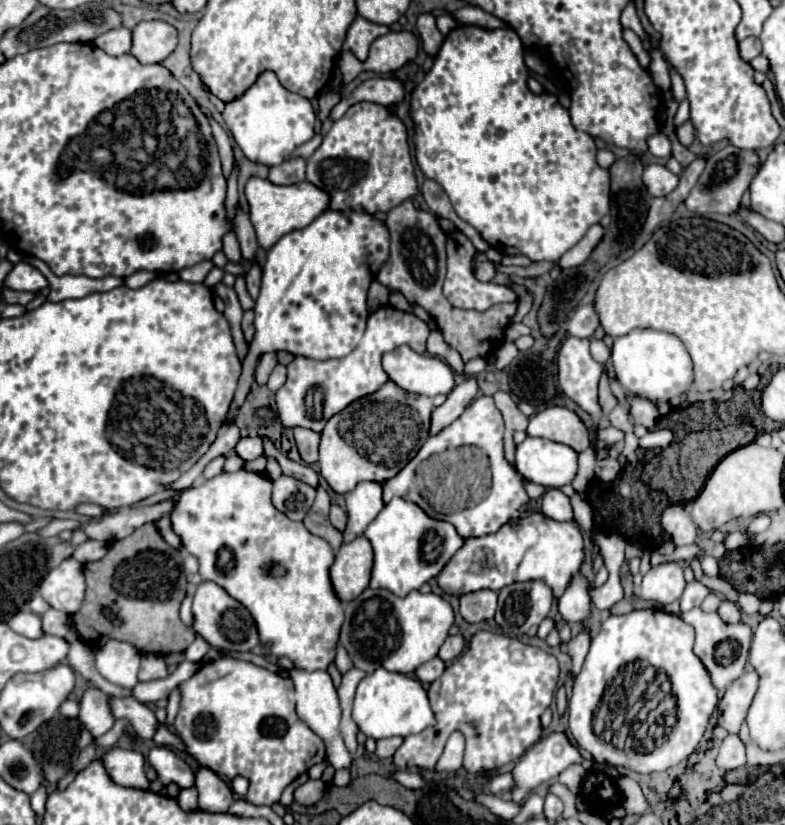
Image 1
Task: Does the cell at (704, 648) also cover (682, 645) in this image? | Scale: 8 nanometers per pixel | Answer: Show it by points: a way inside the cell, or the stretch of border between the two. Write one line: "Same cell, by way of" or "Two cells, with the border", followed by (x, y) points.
Two cells, with the border (679, 616), (695, 630), (694, 654), (700, 658), (700, 662), (706, 667), (710, 682), (718, 692)

